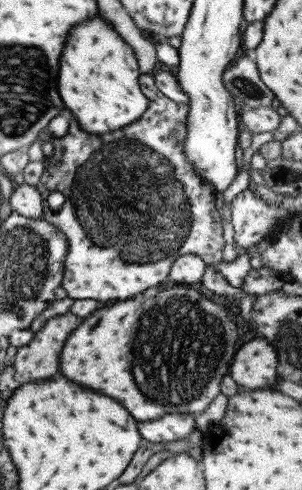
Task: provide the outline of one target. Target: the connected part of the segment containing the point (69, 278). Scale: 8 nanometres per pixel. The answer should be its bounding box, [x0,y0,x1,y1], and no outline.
[34,74,223,302]

